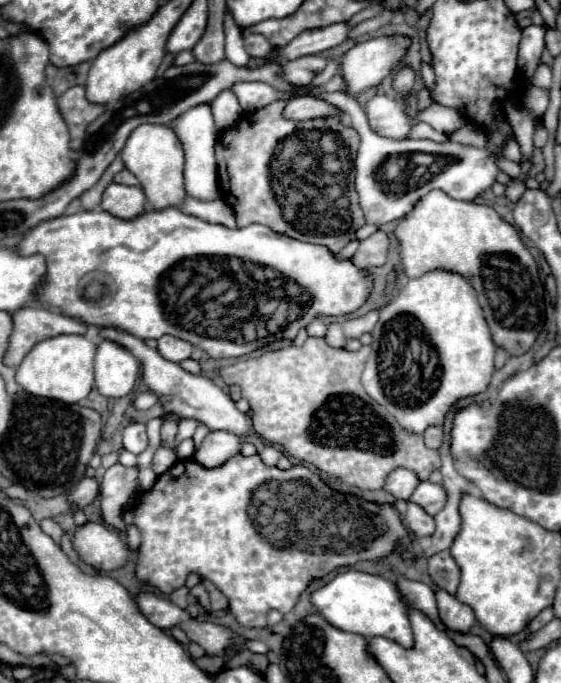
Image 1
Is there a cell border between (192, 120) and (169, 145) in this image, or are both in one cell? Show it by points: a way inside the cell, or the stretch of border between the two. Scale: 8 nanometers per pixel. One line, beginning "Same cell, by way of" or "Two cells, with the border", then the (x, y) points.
Two cells, with the border (168, 124), (169, 127), (173, 128), (175, 135), (177, 135), (177, 137), (179, 137), (179, 139), (181, 140), (185, 152), (184, 186), (188, 196)

